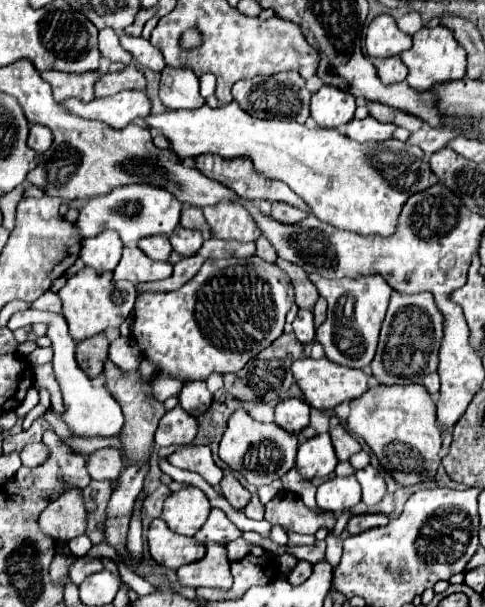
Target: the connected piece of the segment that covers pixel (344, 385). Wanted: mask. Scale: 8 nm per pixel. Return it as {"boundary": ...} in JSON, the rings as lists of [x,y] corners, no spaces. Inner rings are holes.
{"boundary":[[[302,357],[296,363],[292,363],[292,373],[294,373],[298,387],[304,393],[304,399],[310,403],[310,407],[324,409],[324,411],[334,409],[342,401],[352,401],[368,389],[368,375],[362,369],[342,367],[342,365],[328,361],[326,357],[322,357],[322,359]]]}

